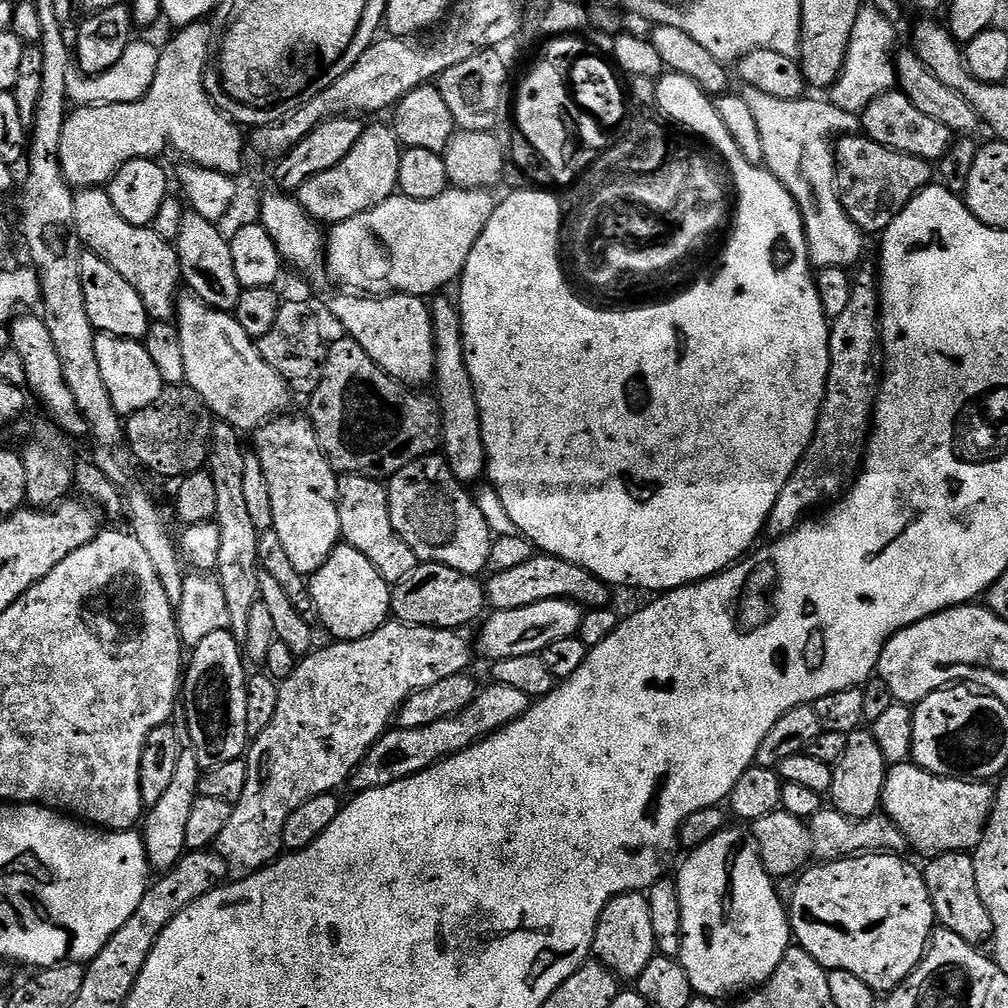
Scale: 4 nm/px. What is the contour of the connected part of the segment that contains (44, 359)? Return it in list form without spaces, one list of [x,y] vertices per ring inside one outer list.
[[[24,314],[12,321],[10,325],[10,346],[18,350],[22,363],[26,365],[27,387],[44,403],[57,428],[69,437],[84,436],[86,425],[82,414],[76,408],[74,394],[70,394],[70,386],[66,386],[66,378],[62,374],[62,362],[58,362],[58,350],[54,350],[54,338],[50,338],[50,330],[46,330],[43,319],[36,314]]]

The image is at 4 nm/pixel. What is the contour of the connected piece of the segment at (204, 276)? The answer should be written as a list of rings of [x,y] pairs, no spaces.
[[[188,210],[182,218],[182,230],[174,241],[183,283],[192,296],[218,311],[235,313],[241,286],[238,274],[234,274],[234,258],[230,258],[229,237],[219,232],[211,220],[202,214]]]

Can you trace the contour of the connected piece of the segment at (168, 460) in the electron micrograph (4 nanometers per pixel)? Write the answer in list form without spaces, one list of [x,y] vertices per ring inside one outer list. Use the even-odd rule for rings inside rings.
[[[186,383],[165,386],[162,394],[142,410],[132,413],[126,420],[126,447],[135,463],[149,468],[156,476],[176,476],[183,478],[201,471],[208,463],[208,445],[212,443],[214,417],[207,403]]]

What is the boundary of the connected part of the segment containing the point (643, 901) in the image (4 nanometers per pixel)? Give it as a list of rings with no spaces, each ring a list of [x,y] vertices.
[[[627,892],[615,896],[602,910],[596,931],[592,934],[595,959],[605,964],[624,982],[635,982],[658,955],[654,942],[654,925],[650,922],[650,902],[644,892]]]

